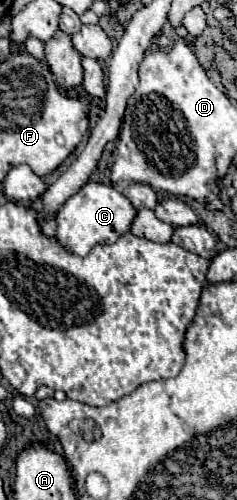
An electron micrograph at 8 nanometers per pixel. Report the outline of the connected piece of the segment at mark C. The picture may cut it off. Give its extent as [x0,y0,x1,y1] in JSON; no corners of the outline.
[56,183,136,257]

